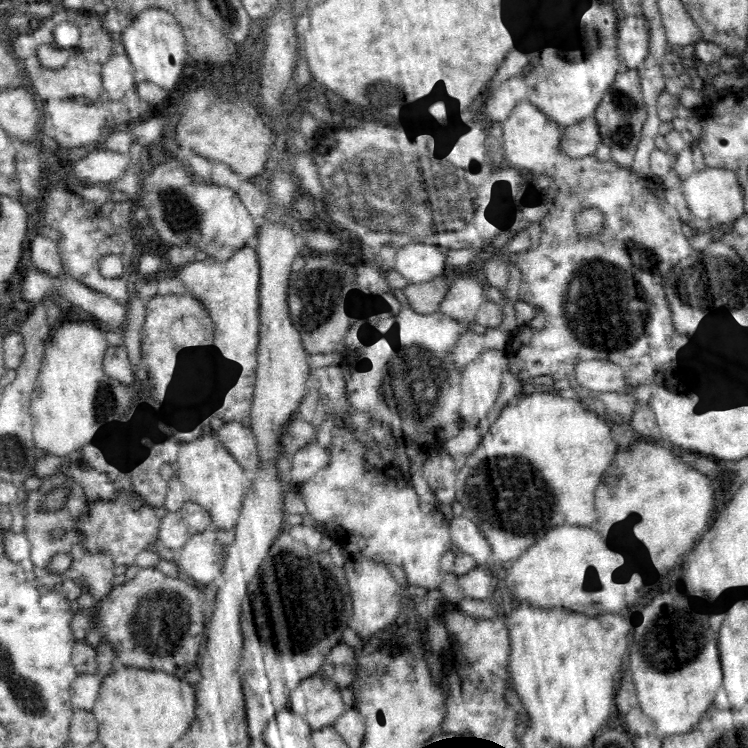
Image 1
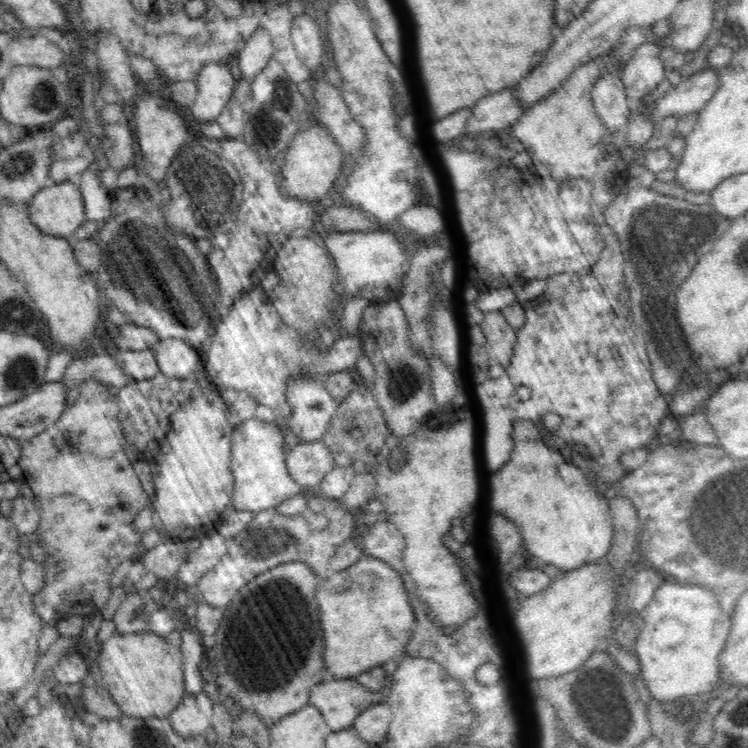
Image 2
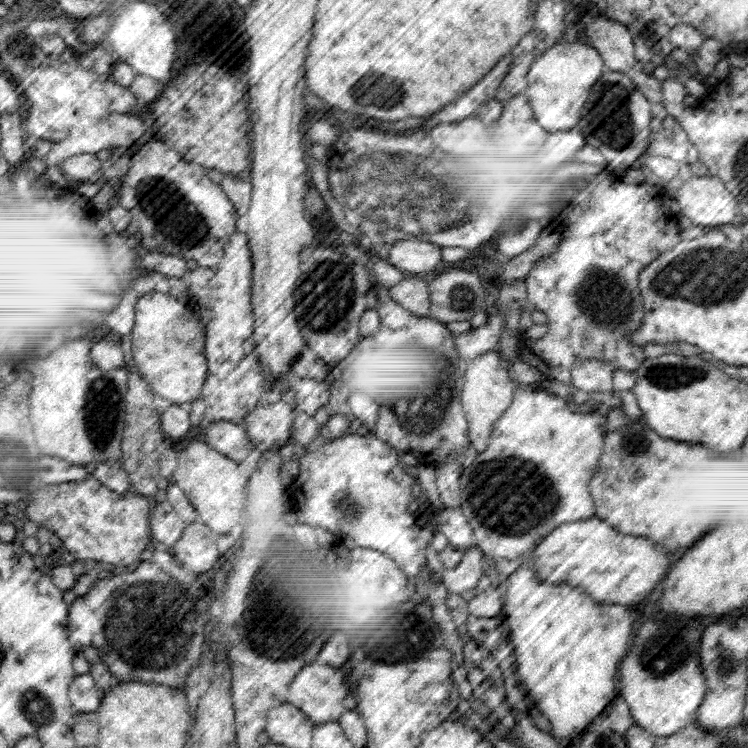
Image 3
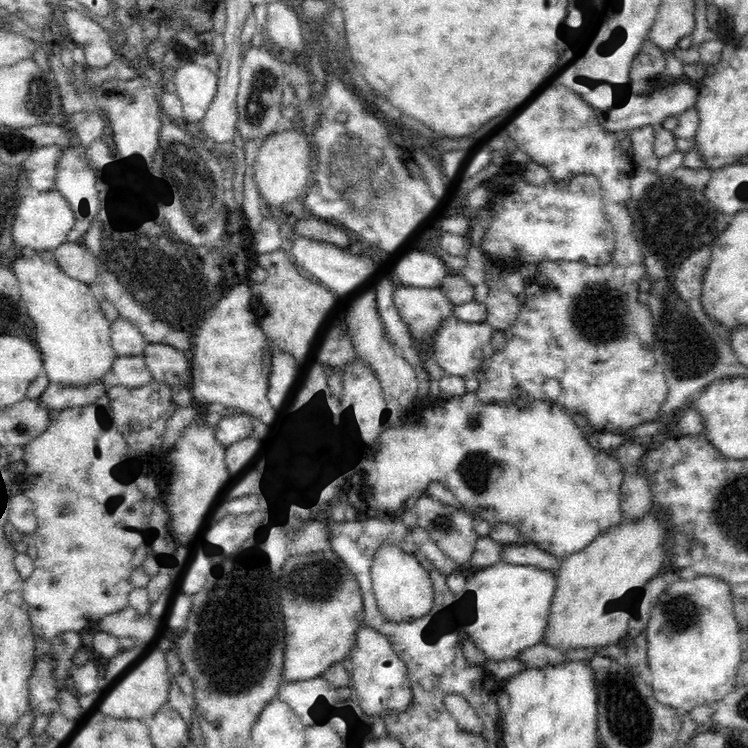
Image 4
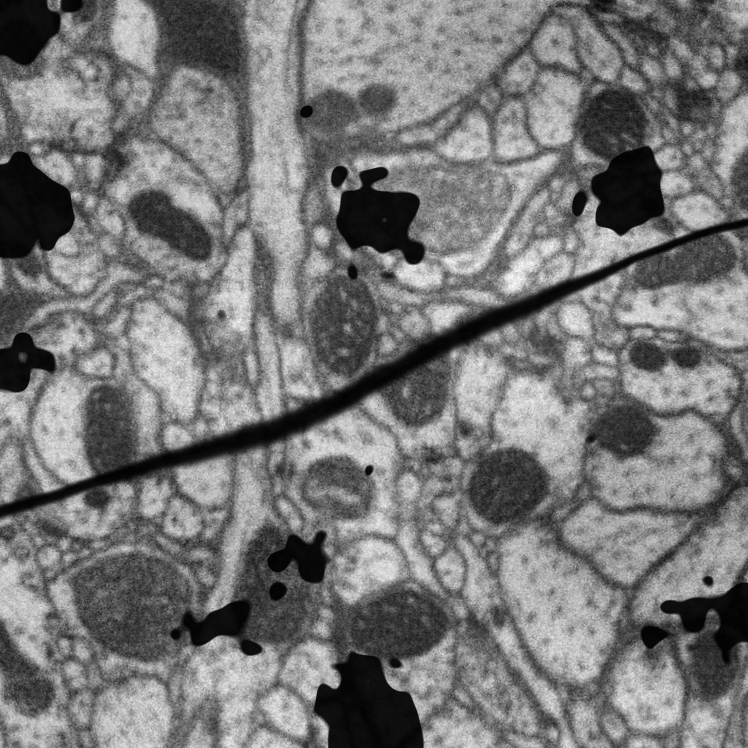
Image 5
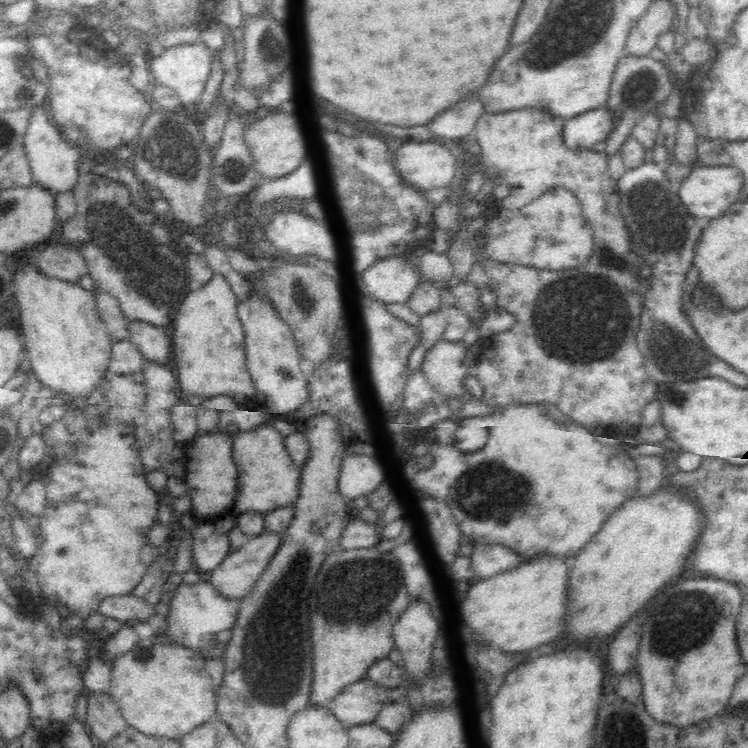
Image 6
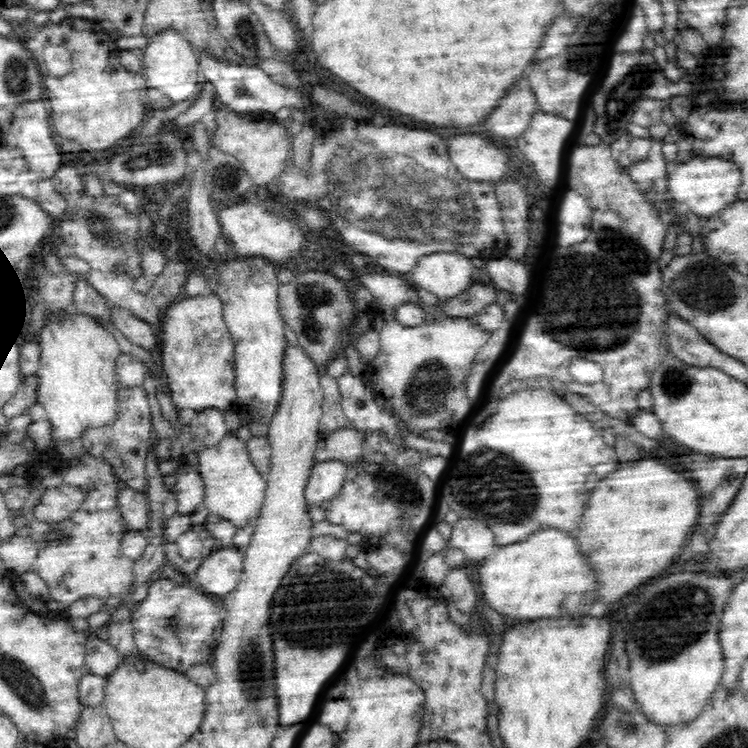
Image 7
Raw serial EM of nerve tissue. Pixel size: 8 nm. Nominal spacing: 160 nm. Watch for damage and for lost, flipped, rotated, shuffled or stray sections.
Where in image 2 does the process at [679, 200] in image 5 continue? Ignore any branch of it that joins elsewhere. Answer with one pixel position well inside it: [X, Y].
[737, 195]

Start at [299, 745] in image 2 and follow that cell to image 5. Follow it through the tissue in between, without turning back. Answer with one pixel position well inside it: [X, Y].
[285, 712]

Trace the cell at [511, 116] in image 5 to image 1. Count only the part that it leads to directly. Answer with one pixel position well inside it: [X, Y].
[602, 294]

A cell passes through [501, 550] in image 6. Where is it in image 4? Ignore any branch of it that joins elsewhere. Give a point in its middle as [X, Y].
[522, 554]

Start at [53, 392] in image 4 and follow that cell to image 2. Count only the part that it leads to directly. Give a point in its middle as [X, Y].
[104, 369]

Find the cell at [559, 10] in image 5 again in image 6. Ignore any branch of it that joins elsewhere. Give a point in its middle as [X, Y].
[660, 17]

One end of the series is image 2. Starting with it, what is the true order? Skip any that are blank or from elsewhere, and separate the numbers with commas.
2, 4, 6, 7, 1, 3, 5

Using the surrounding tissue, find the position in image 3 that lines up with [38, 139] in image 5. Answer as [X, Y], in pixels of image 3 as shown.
[35, 130]

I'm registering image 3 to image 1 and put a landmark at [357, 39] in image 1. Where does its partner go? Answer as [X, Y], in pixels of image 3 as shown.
[357, 39]

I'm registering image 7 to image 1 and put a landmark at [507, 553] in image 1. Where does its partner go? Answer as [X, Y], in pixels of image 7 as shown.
[492, 547]

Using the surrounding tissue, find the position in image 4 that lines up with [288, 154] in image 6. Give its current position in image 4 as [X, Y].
[281, 169]

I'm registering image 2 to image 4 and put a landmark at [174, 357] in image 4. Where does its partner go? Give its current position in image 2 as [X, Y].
[175, 346]

